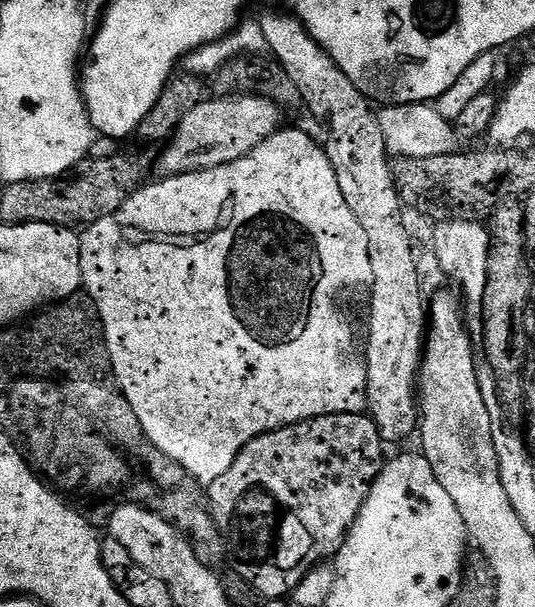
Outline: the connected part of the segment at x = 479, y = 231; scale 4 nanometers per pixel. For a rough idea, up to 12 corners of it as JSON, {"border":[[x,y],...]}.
{"border":[[442,220],[438,266],[462,285],[471,335],[482,332],[490,232],[481,221]]}

